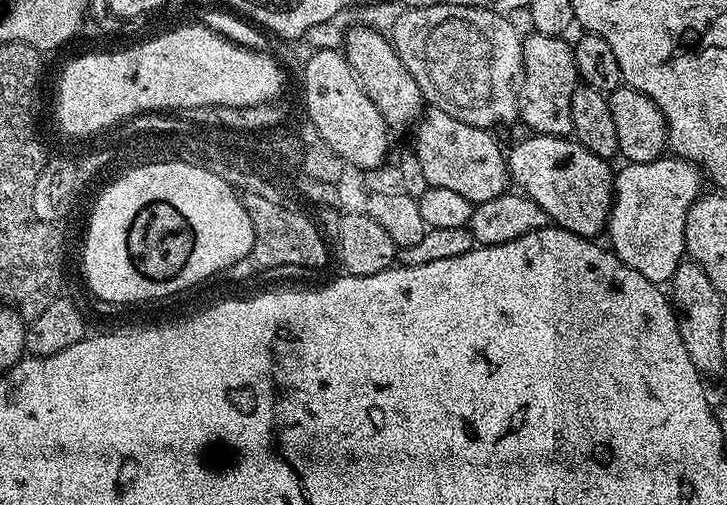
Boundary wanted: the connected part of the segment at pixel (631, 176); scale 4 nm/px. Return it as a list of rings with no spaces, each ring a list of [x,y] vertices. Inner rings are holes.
[[[665,154],[654,162],[625,163],[623,167],[614,176],[612,209],[606,225],[607,243],[617,258],[638,270],[642,278],[657,286],[667,285],[686,256],[686,214],[702,195],[702,173],[697,165],[675,154]]]

